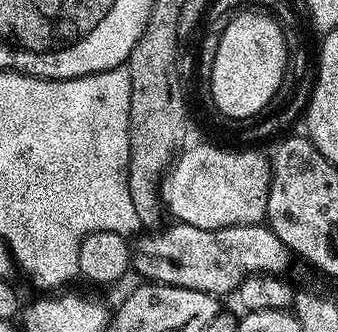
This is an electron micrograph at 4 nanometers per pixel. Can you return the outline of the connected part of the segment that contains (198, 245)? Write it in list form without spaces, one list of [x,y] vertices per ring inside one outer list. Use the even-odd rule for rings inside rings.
[[[185,222],[172,225],[176,226],[148,236],[140,250],[138,246],[139,257],[141,254],[148,258],[144,262],[145,268],[152,270],[156,277],[153,279],[165,286],[185,286],[198,292],[226,296],[249,276],[280,276],[288,266],[290,251],[266,224],[231,226],[217,230],[194,228]]]

